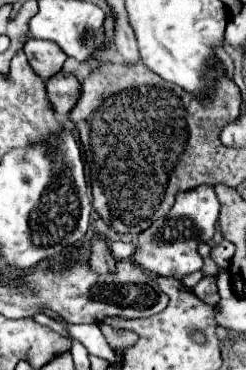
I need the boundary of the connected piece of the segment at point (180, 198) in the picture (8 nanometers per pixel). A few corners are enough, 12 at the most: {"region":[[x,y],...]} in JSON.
{"region":[[209,186],[179,192],[137,236],[129,260],[181,280],[201,270],[199,244],[219,216]]}

